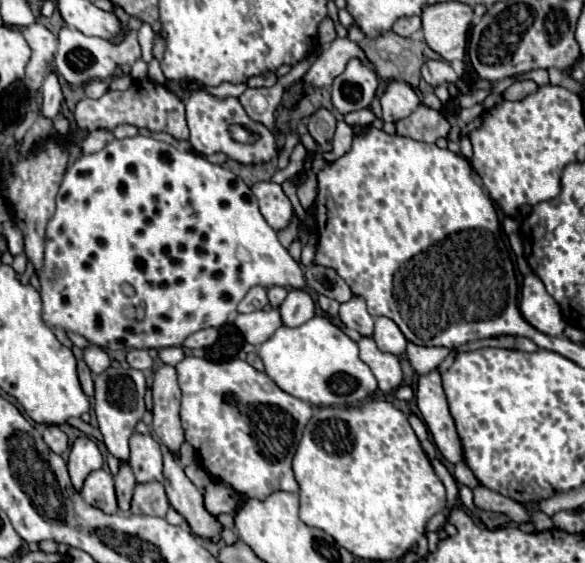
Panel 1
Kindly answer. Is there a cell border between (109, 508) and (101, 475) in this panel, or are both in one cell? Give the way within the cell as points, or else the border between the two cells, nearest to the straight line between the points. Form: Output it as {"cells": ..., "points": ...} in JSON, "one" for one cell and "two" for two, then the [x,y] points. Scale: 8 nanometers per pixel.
{"cells":"one","points":[[109,492]]}

